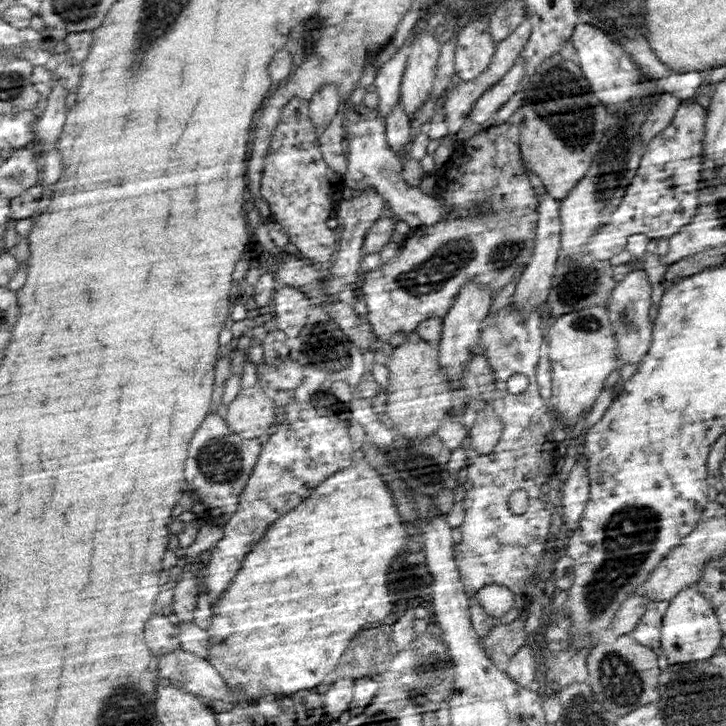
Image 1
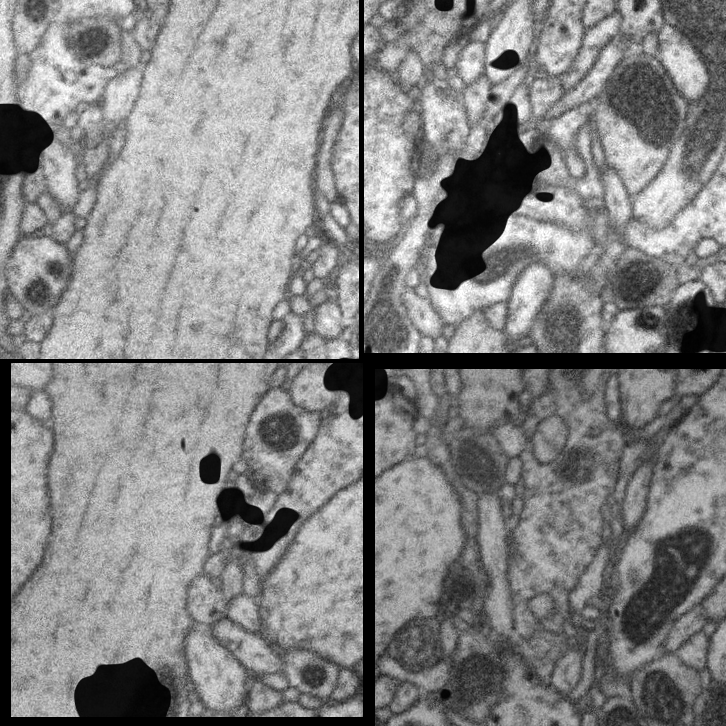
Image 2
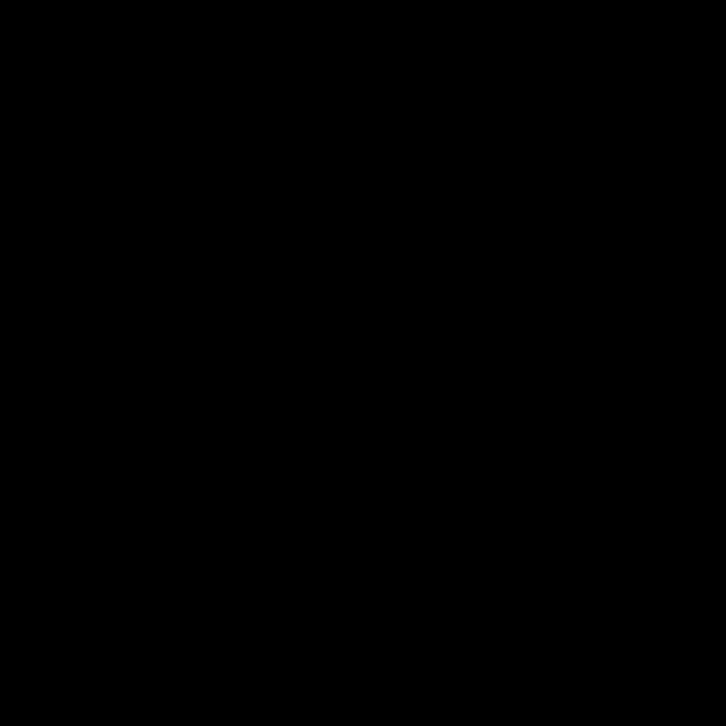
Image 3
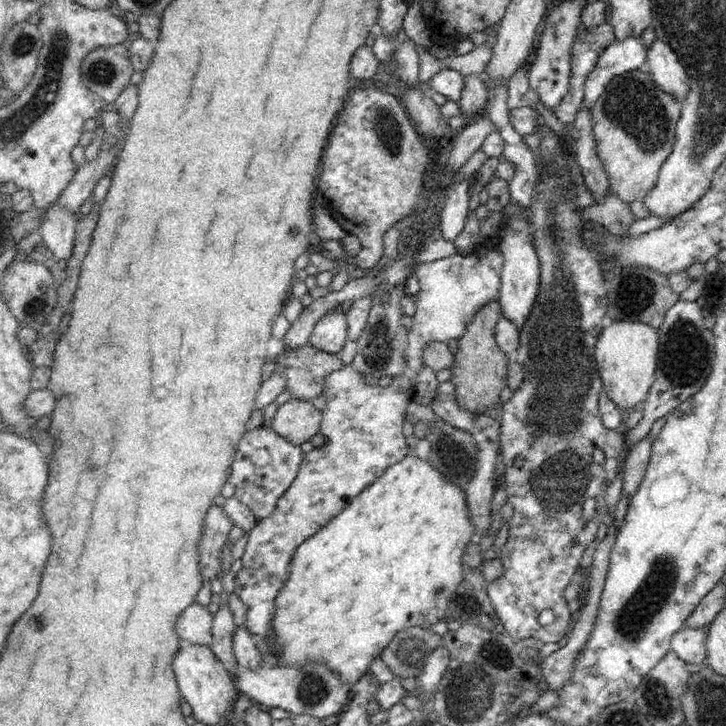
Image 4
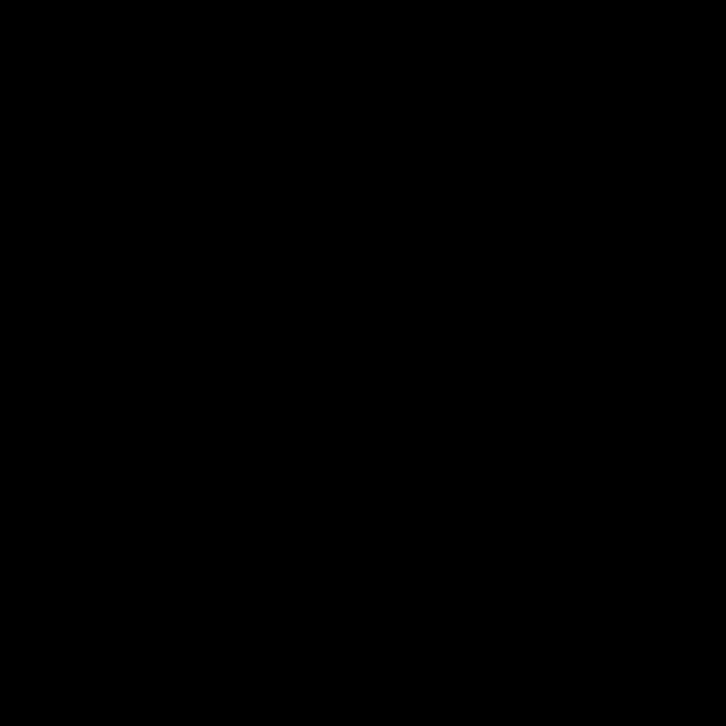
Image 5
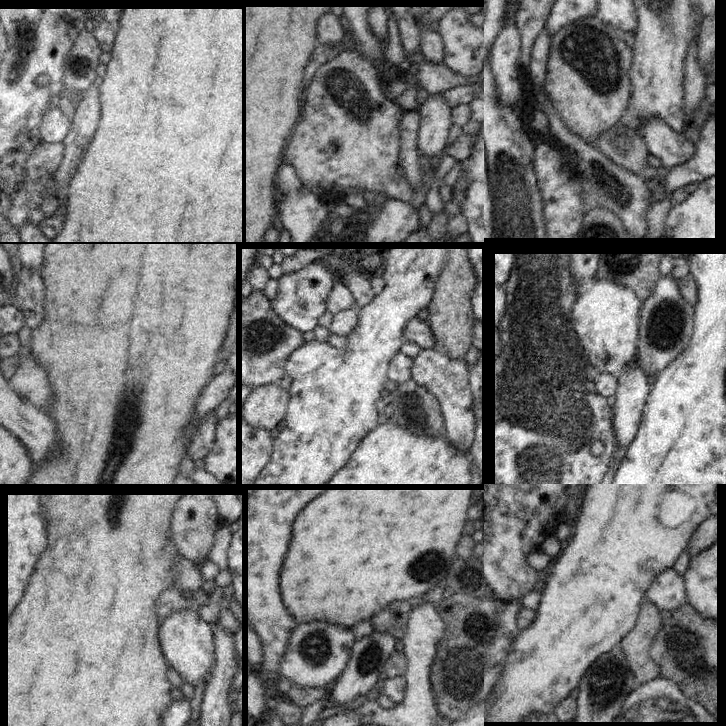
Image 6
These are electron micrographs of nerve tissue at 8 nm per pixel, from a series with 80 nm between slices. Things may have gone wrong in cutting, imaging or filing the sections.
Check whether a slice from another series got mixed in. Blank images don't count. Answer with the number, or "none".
none

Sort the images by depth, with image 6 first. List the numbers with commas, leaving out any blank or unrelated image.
6, 4, 2, 1

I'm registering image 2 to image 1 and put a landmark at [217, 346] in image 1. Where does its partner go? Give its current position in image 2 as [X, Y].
[273, 321]

